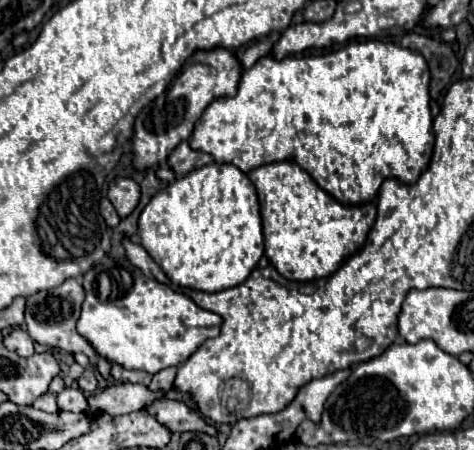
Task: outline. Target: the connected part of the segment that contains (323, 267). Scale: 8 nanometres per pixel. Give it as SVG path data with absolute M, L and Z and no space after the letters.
M275 162L261 168L255 168L249 174L251 182L257 188L261 202L261 218L263 218L263 236L265 236L265 256L287 280L307 282L317 278L331 276L351 254L355 254L367 240L367 232L375 222L375 202L345 206L339 204L331 194L327 194L319 184L295 162Z

